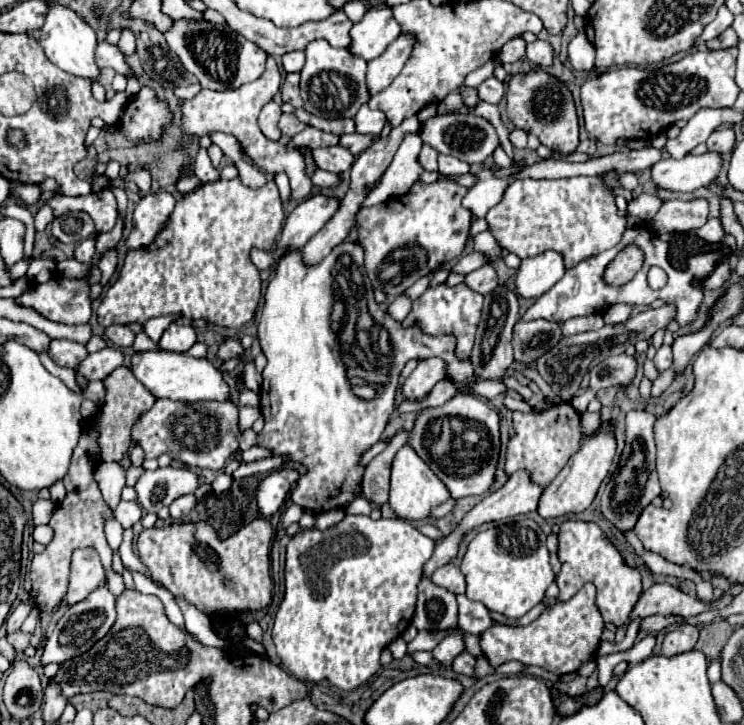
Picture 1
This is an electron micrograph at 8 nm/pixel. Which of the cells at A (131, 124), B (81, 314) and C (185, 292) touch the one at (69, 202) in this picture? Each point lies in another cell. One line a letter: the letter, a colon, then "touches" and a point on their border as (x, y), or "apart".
A: apart
B: apart
C: apart

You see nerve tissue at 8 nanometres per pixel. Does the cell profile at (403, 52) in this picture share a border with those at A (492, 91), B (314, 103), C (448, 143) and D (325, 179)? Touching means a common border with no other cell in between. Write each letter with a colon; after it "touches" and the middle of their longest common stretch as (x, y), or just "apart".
A: apart
B: touches (366, 81)
C: apart
D: apart

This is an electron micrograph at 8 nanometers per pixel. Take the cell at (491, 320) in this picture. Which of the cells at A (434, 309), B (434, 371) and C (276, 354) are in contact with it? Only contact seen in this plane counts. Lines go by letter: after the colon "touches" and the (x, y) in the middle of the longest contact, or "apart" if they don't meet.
A: touches (477, 326)
B: apart
C: touches (473, 367)

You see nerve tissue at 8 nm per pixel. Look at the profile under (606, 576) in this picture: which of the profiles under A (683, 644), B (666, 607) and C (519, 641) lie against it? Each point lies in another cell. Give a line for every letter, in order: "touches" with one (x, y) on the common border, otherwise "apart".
A: apart
B: touches (634, 607)
C: touches (595, 598)

